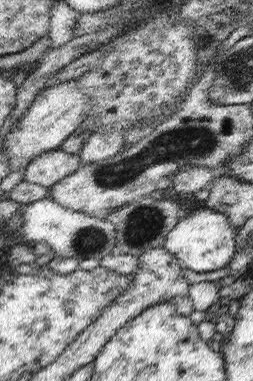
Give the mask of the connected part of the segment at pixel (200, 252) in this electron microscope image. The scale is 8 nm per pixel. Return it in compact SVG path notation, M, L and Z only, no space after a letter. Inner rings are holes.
M208 208L194 210L170 233L166 247L183 265L200 273L208 273L231 263L236 249L237 227L231 225L226 214Z

